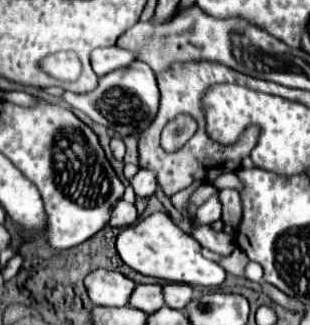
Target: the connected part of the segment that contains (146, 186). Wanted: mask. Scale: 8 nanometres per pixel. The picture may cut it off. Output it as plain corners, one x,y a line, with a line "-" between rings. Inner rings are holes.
141,168
141,170
131,178
131,186
133,186
133,190
135,190
137,196
149,198
149,196
155,194
155,190
157,190
159,184
157,184
157,180
155,180
155,172

